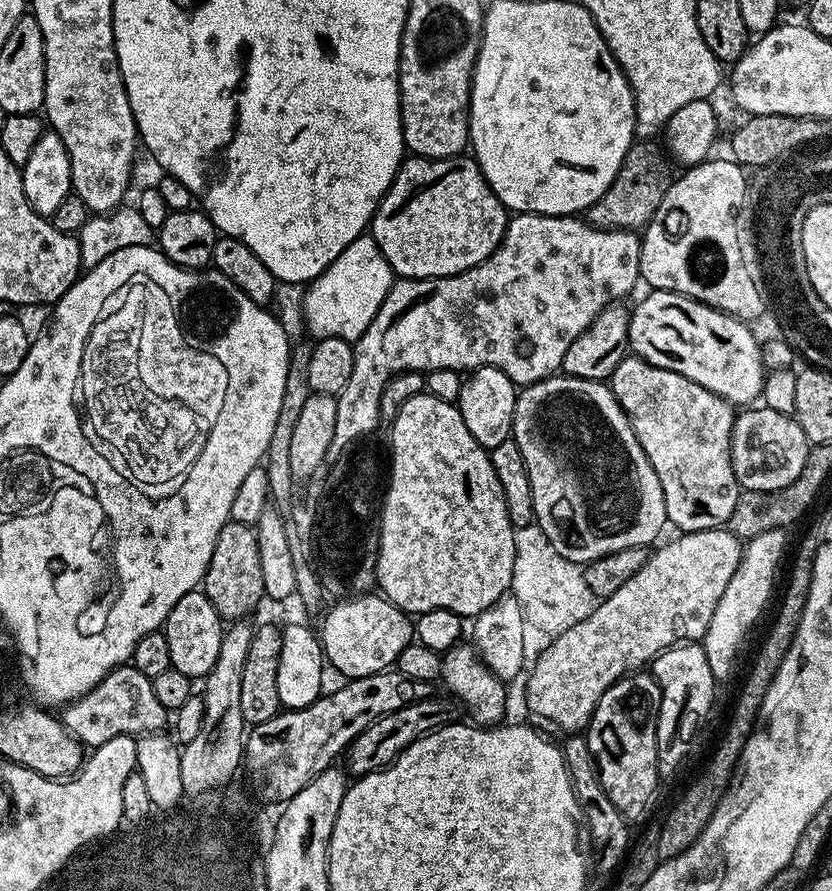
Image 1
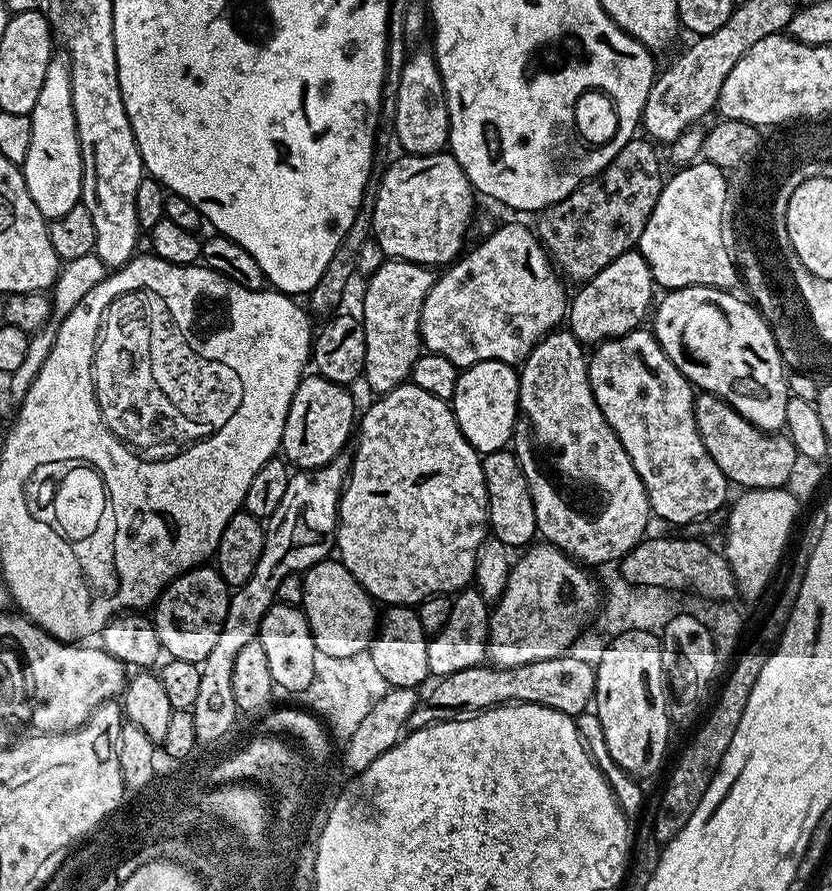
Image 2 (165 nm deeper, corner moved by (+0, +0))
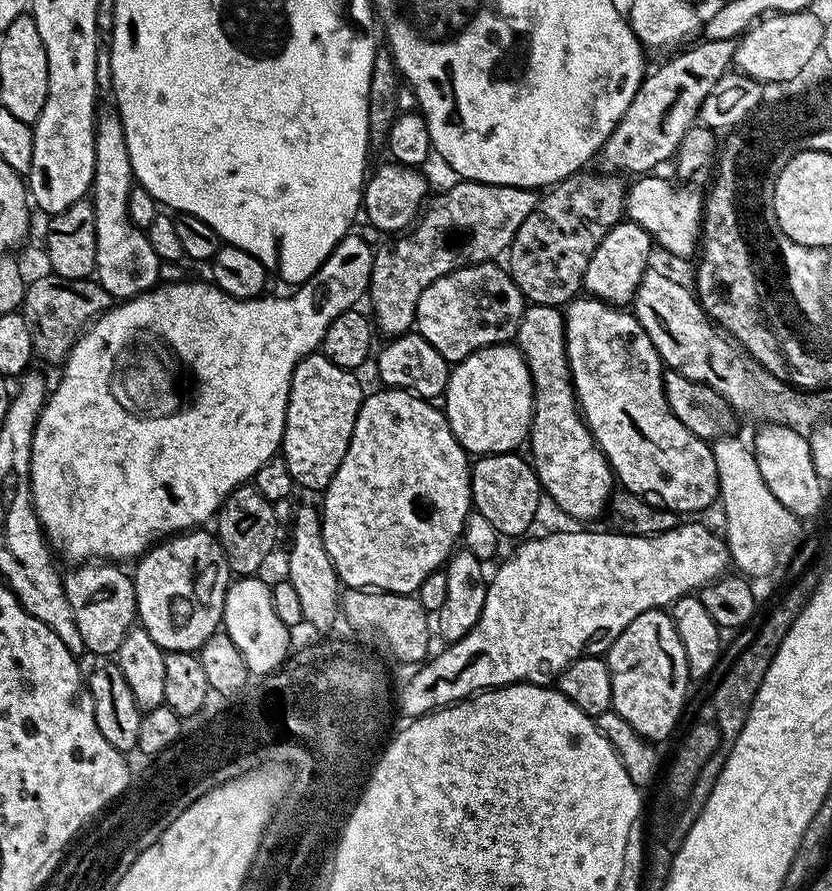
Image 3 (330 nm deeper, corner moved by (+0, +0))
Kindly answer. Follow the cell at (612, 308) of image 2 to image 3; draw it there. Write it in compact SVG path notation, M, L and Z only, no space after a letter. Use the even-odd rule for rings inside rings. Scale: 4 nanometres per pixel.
M631 222L616 224L602 238L602 242L598 243L597 250L590 258L583 280L583 291L589 297L602 300L606 304L631 305L638 286L650 267L648 259L652 256L652 248L654 249L653 238L642 226Z

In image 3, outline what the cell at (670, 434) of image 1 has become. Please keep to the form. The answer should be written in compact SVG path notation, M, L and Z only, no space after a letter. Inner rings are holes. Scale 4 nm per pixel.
M576 298L563 309L563 313L564 329L566 330L566 358L572 375L572 389L576 392L576 403L580 405L580 414L587 422L589 430L592 431L596 444L603 450L604 457L608 459L608 465L611 466L615 479L619 483L620 480L624 483L621 484L623 491L634 493L641 500L653 504L655 508L666 508L669 512L677 514L700 512L703 508L710 507L711 504L715 505L720 494L720 483L718 482L718 466L714 466L712 444L707 440L698 439L694 433L686 430L686 426L682 426L682 422L678 422L678 418L670 410L664 393L664 374L666 371L664 363L660 361L658 350L654 350L654 342L650 342L646 330L642 330L635 315L623 307L606 304L595 298Z

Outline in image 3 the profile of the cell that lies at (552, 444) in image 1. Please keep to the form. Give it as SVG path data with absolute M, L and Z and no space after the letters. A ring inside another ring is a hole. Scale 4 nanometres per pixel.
M529 303L516 331L515 343L524 355L526 366L532 375L532 427L530 445L532 456L530 463L540 479L540 487L557 503L568 516L581 521L596 520L605 515L614 491L614 473L603 450L596 444L592 431L580 414L580 405L576 403L576 392L572 389L572 375L566 358L566 330L564 313L559 307Z

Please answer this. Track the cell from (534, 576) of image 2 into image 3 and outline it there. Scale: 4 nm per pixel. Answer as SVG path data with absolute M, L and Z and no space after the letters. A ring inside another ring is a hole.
M677 523L675 528L666 530L657 536L626 536L622 532L609 530L609 532L589 532L583 530L576 533L549 531L547 534L540 534L537 540L525 539L520 549L497 570L491 573L486 590L485 605L482 606L481 617L460 641L454 641L444 646L440 653L433 655L427 662L421 663L415 669L416 672L404 684L404 689L398 692L398 712L400 710L404 718L415 718L425 716L427 712L434 712L437 708L447 708L449 704L459 704L460 701L468 699L469 696L475 696L477 692L486 692L490 688L504 688L508 684L518 684L527 682L530 684L551 685L559 677L560 673L573 664L580 656L598 656L603 657L612 644L638 618L638 614L650 611L651 608L667 609L673 605L676 600L683 596L695 593L710 584L714 580L720 579L730 568L730 557L728 555L728 546L723 535L711 532L704 524L684 524Z

